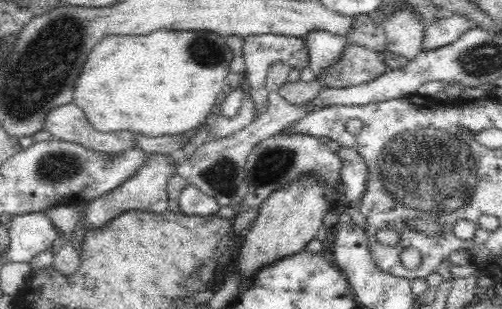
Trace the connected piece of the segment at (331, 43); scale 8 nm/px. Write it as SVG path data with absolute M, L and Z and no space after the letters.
M311 30L304 38L310 54L310 67L316 76L325 74L346 48L346 36L329 33L325 30Z

